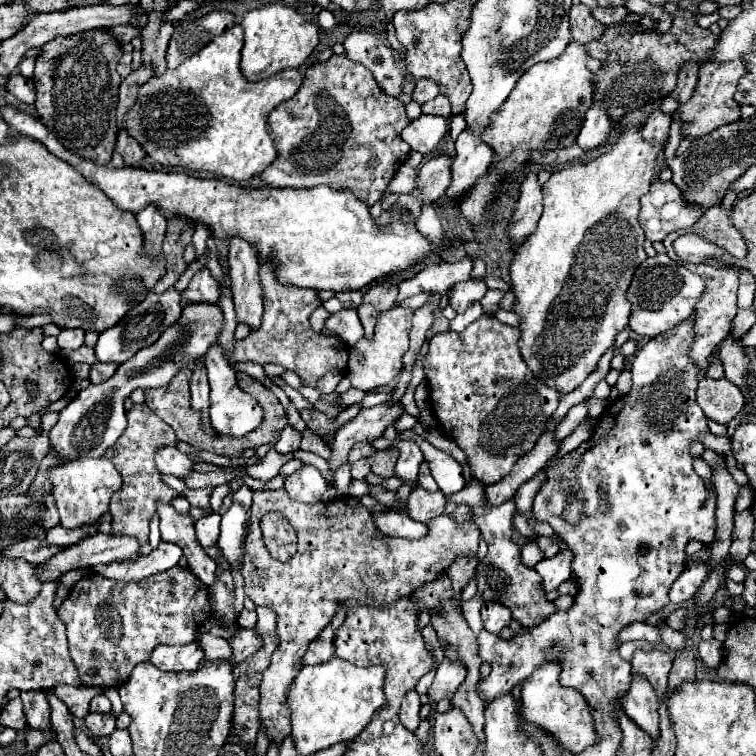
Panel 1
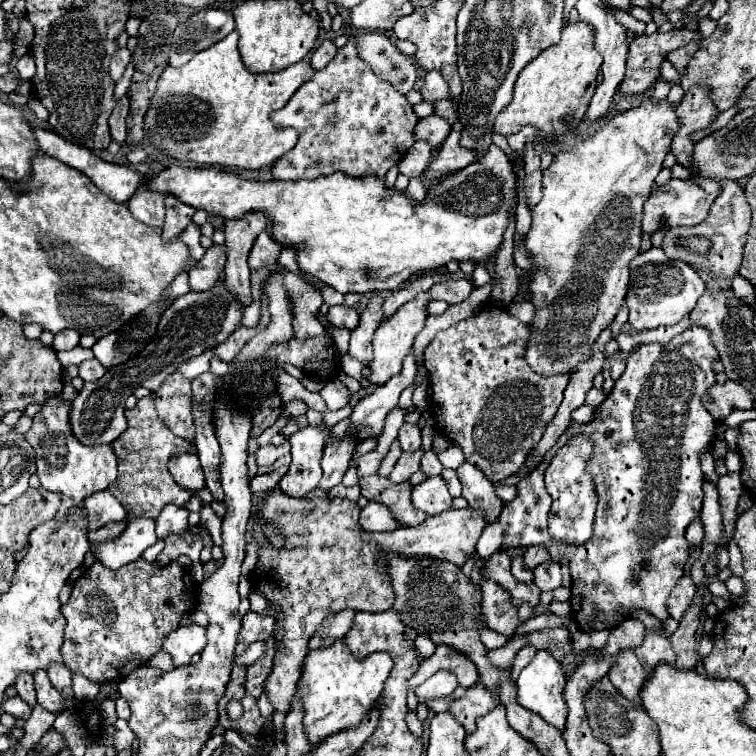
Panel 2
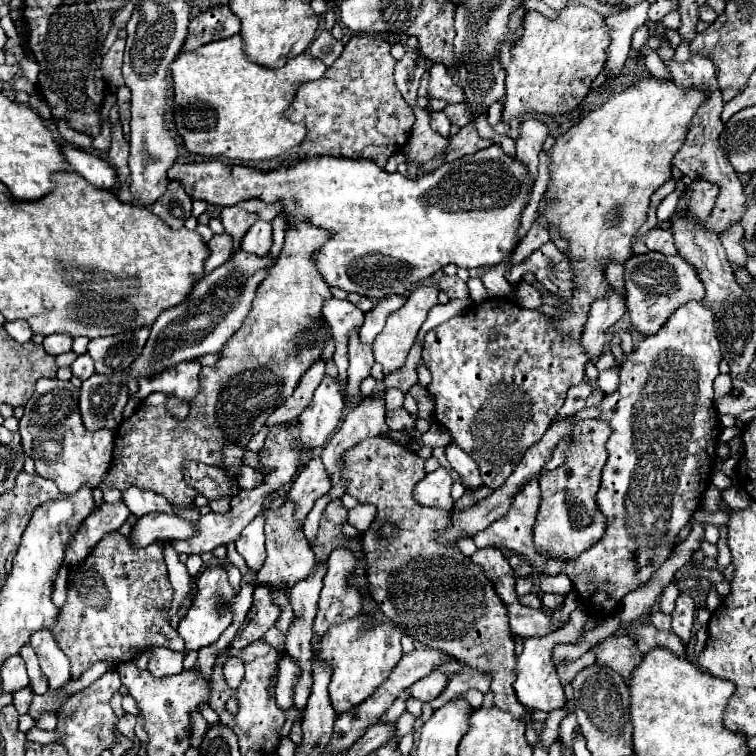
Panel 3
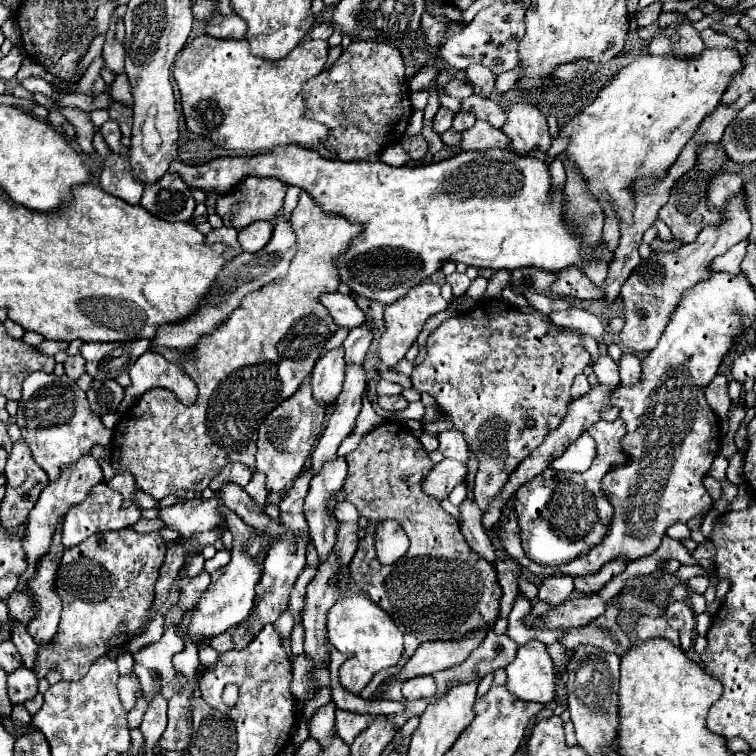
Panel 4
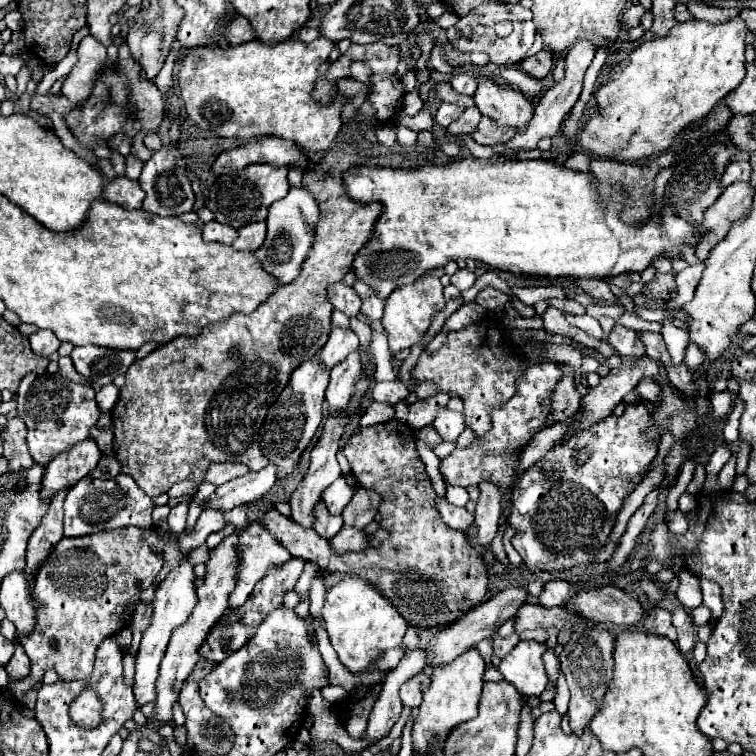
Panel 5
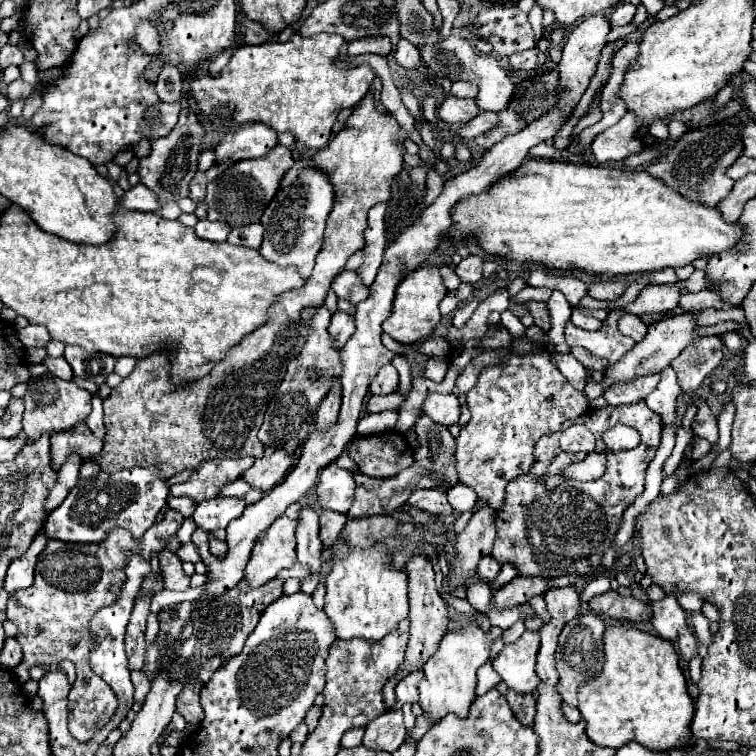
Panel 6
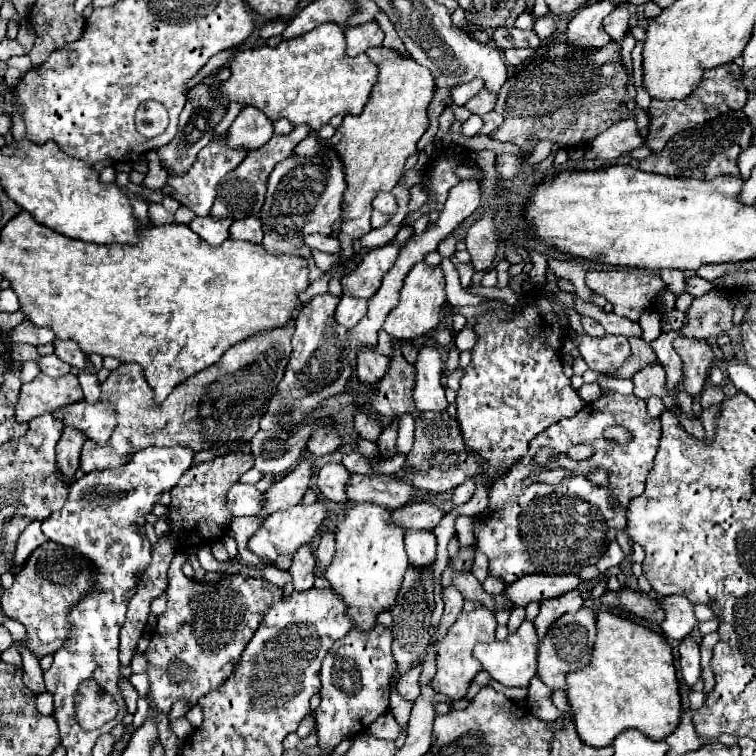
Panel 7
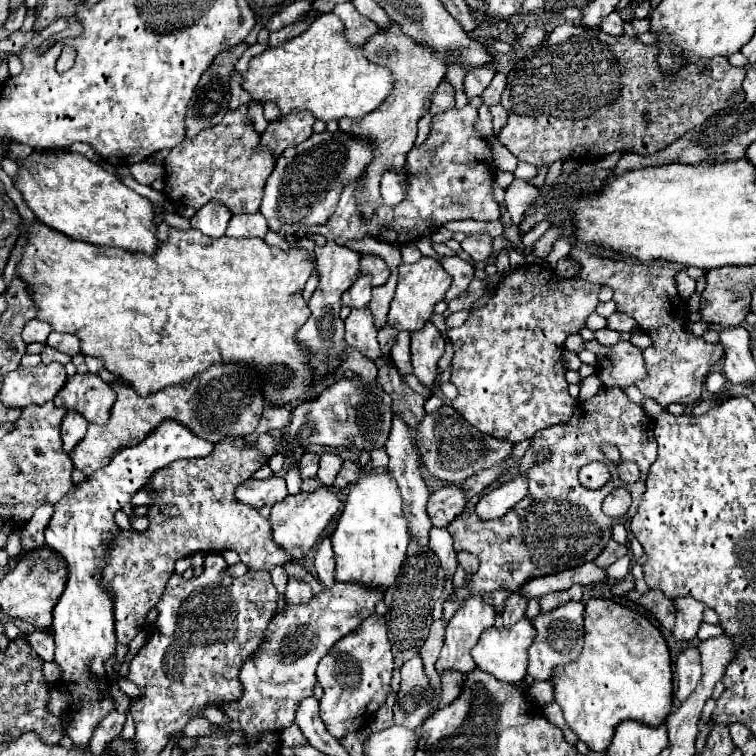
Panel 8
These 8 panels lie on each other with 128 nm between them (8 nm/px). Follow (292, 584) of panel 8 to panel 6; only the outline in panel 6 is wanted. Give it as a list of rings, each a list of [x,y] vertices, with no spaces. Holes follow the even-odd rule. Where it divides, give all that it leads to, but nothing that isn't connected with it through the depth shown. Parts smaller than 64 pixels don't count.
[[[304,506],[298,518],[298,528],[296,528],[296,554],[298,554],[298,564],[308,566],[310,576],[300,580],[300,588],[306,594],[312,594],[320,582],[320,566],[322,566],[322,542],[318,538],[318,514]]]

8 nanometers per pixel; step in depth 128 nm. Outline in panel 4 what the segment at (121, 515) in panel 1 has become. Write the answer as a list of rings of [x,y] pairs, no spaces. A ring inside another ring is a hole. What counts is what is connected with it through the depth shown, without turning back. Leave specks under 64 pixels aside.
[[[302,190],[298,206],[292,210],[292,226],[298,236],[298,252],[290,264],[288,274],[282,280],[274,280],[266,288],[260,288],[254,294],[248,294],[240,308],[230,314],[230,318],[218,324],[208,336],[202,336],[200,342],[188,350],[190,360],[182,360],[180,366],[196,382],[198,398],[194,404],[186,406],[170,392],[168,388],[150,388],[144,392],[136,404],[122,414],[114,426],[112,436],[112,464],[116,470],[128,470],[138,488],[152,498],[162,500],[176,490],[186,490],[200,494],[208,482],[230,462],[242,462],[252,470],[252,480],[248,484],[248,494],[256,504],[266,506],[266,476],[254,468],[256,460],[256,436],[262,420],[278,406],[282,400],[292,396],[298,386],[310,376],[316,360],[322,356],[324,344],[338,330],[334,320],[330,320],[326,308],[320,302],[320,294],[334,292],[340,284],[338,270],[334,260],[344,254],[350,242],[362,232],[362,224],[352,224],[340,214],[328,214],[320,204]]]

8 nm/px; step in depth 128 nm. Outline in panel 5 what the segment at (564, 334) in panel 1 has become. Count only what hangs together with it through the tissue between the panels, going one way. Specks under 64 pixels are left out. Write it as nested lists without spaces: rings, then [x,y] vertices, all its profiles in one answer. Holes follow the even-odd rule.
[[[736,16],[722,24],[706,20],[678,22],[666,36],[646,40],[638,44],[628,62],[620,62],[610,70],[610,78],[596,90],[596,102],[600,112],[590,116],[578,136],[578,144],[598,156],[618,158],[620,162],[646,158],[650,154],[670,148],[674,136],[690,122],[706,116],[720,98],[732,92],[744,80],[744,38],[748,34],[742,16]]]

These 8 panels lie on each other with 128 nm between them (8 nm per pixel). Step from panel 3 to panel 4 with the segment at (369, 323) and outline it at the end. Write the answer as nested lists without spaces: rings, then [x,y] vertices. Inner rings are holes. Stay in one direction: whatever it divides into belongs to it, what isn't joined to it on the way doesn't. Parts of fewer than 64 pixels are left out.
[[[362,324],[354,330],[350,330],[348,338],[344,340],[344,350],[346,350],[346,366],[362,366],[364,364],[364,358],[366,358],[366,352],[370,348],[370,342],[372,342],[372,330],[368,324]]]

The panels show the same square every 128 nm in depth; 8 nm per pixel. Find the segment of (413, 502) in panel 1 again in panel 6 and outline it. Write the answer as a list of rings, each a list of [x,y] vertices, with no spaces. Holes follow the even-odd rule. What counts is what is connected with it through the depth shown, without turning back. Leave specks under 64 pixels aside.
[[[540,346],[536,352],[528,352],[528,354],[522,354],[522,356],[518,356],[518,354],[510,352],[506,358],[500,358],[500,360],[498,360],[498,364],[492,364],[492,366],[482,368],[482,372],[480,372],[480,376],[478,376],[476,386],[474,386],[472,390],[468,390],[468,392],[466,392],[466,406],[468,406],[468,410],[470,410],[472,418],[470,418],[470,422],[460,430],[460,434],[458,434],[458,438],[456,438],[456,470],[458,470],[458,478],[460,478],[460,482],[464,482],[466,486],[474,488],[474,490],[476,490],[476,494],[478,494],[480,498],[484,498],[484,500],[486,500],[486,502],[496,510],[496,508],[500,508],[500,506],[502,506],[506,484],[508,484],[510,480],[514,480],[514,478],[518,478],[518,476],[522,476],[522,474],[530,472],[532,462],[534,462],[534,458],[532,458],[532,450],[534,450],[536,440],[538,440],[540,436],[544,436],[544,434],[550,434],[550,432],[560,430],[560,424],[562,424],[564,420],[570,420],[570,418],[578,418],[578,416],[582,416],[582,414],[588,410],[588,400],[586,400],[586,394],[584,394],[584,392],[576,390],[576,388],[574,388],[574,386],[572,386],[572,384],[570,384],[570,382],[568,382],[560,372],[558,372],[558,368],[550,362],[550,354],[548,354],[548,350],[546,350],[544,346]]]

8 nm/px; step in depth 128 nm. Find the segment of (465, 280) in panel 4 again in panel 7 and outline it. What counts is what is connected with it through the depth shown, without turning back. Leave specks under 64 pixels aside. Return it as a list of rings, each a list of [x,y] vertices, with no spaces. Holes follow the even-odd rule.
[[[482,216],[478,222],[474,222],[464,242],[472,256],[474,270],[488,270],[494,262],[496,248],[498,248],[498,232],[494,226],[494,218]]]

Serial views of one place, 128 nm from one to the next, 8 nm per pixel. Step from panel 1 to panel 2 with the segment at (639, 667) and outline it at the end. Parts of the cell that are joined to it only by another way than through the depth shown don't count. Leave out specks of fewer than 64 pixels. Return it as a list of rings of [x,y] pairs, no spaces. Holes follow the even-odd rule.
[[[648,632],[644,642],[634,650],[638,660],[642,662],[644,670],[650,674],[652,668],[660,662],[674,662],[676,660],[676,652],[672,650],[670,638],[666,638],[664,634],[658,632]]]

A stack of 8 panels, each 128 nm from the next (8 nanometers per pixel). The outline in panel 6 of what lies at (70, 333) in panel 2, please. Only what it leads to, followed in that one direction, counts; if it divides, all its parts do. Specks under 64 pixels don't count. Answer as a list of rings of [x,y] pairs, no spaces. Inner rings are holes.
[[[26,326],[18,332],[18,340],[26,346],[26,348],[38,348],[38,346],[46,346],[52,338],[50,332],[44,326]]]

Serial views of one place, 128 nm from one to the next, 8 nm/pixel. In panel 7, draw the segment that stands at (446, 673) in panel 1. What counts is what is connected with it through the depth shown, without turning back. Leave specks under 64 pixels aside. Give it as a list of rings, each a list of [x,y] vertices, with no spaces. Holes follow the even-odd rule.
[[[414,666],[412,670],[408,670],[408,672],[398,680],[396,688],[398,688],[398,692],[400,692],[402,698],[406,698],[406,700],[410,700],[410,702],[414,702],[414,700],[418,698],[418,694],[420,694],[420,686],[418,686],[418,676],[420,676],[420,672],[422,672],[422,668],[420,668],[420,666]]]

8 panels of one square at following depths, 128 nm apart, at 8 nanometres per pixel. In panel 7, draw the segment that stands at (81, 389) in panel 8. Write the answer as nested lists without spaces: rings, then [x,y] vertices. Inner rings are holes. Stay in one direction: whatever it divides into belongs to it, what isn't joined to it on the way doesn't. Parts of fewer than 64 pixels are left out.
[[[82,398],[78,404],[68,404],[54,414],[64,424],[86,432],[86,436],[96,444],[104,444],[116,424],[114,408],[110,408],[110,402],[102,398],[96,404],[86,404],[86,398]]]

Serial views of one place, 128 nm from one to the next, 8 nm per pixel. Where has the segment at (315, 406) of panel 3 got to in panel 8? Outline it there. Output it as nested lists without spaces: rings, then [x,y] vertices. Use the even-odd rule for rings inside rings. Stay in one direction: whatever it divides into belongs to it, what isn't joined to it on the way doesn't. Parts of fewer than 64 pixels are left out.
[[[360,276],[344,294],[342,294],[342,304],[350,306],[350,308],[362,308],[370,302],[370,294],[372,286],[370,286],[370,276]]]

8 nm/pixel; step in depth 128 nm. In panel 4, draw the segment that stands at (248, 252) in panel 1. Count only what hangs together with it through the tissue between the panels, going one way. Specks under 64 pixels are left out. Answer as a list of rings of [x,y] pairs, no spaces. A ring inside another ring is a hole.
[[[248,176],[240,184],[236,184],[232,188],[232,192],[218,194],[216,214],[222,218],[224,226],[232,226],[236,230],[242,230],[242,228],[246,228],[248,224],[252,224],[256,220],[272,220],[274,214],[284,204],[284,194],[286,194],[286,184],[282,184],[282,180]]]

